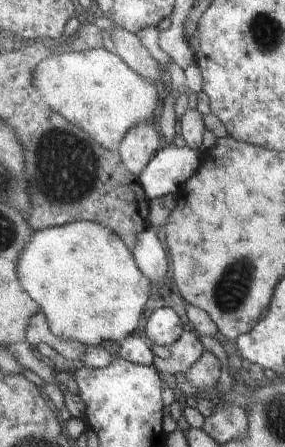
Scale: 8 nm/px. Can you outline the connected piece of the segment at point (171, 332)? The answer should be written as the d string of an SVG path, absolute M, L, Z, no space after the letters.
M161 304L150 315L144 329L153 344L171 347L184 332L181 317L170 307Z

